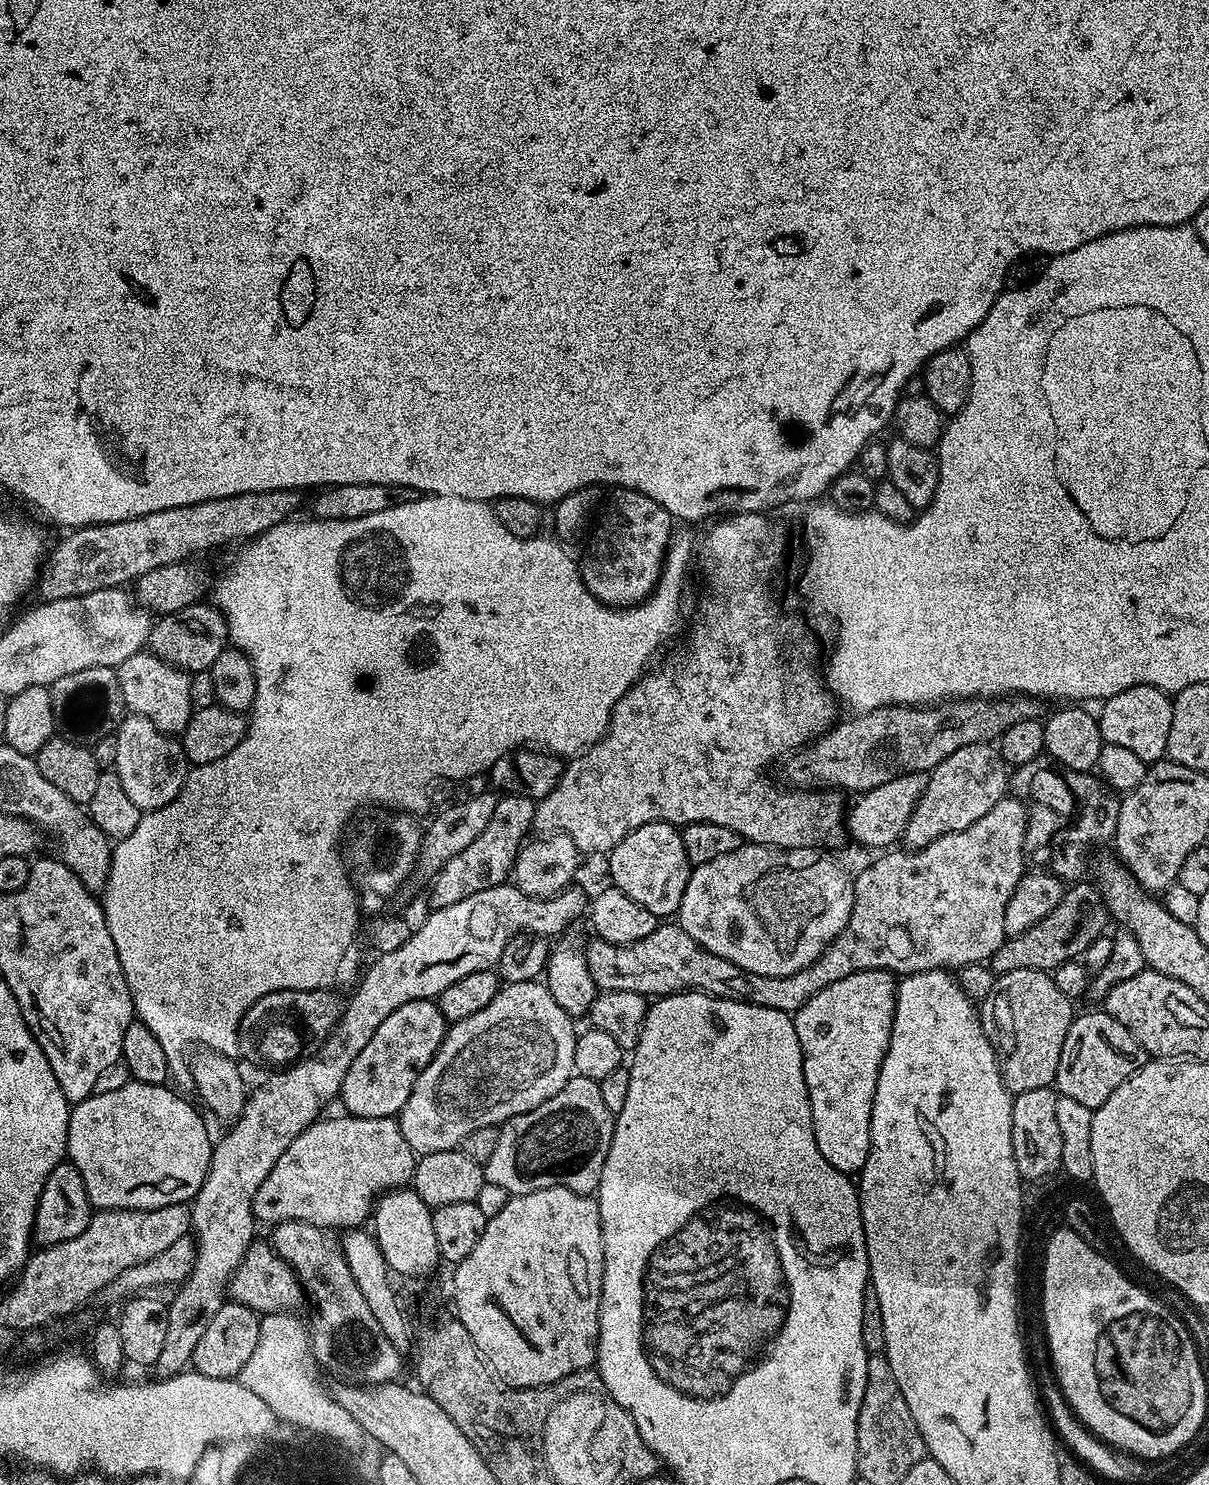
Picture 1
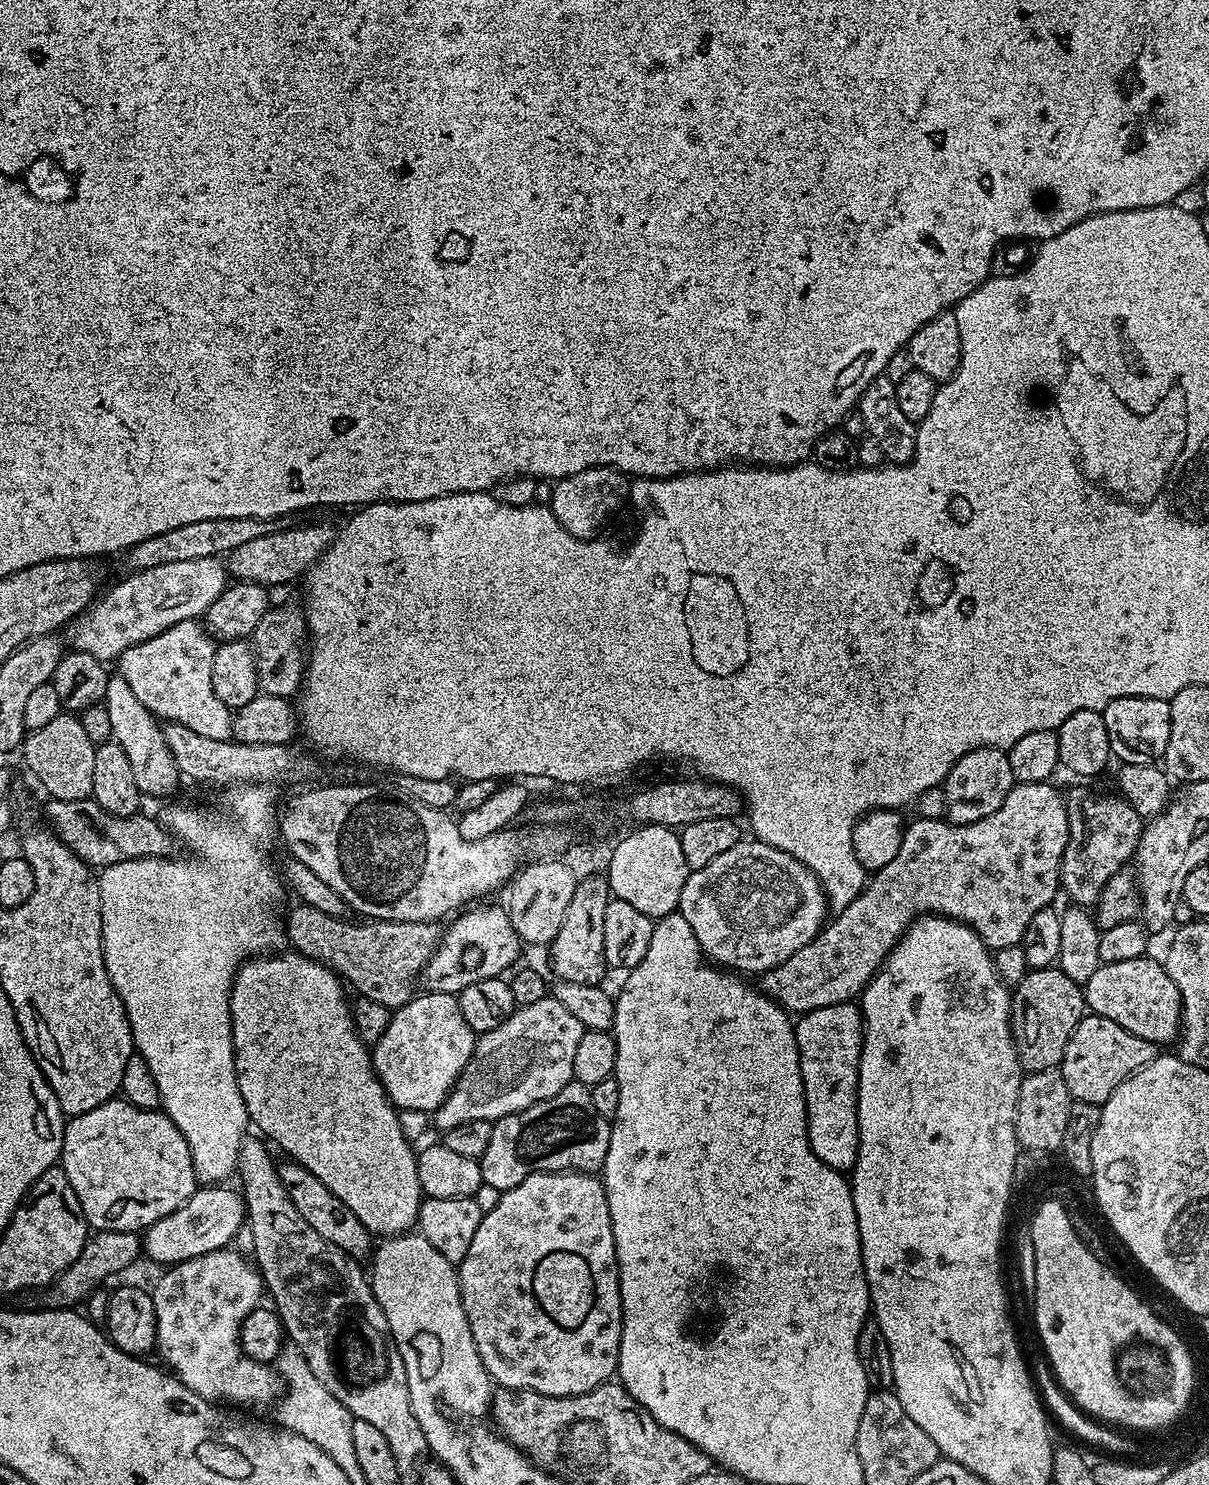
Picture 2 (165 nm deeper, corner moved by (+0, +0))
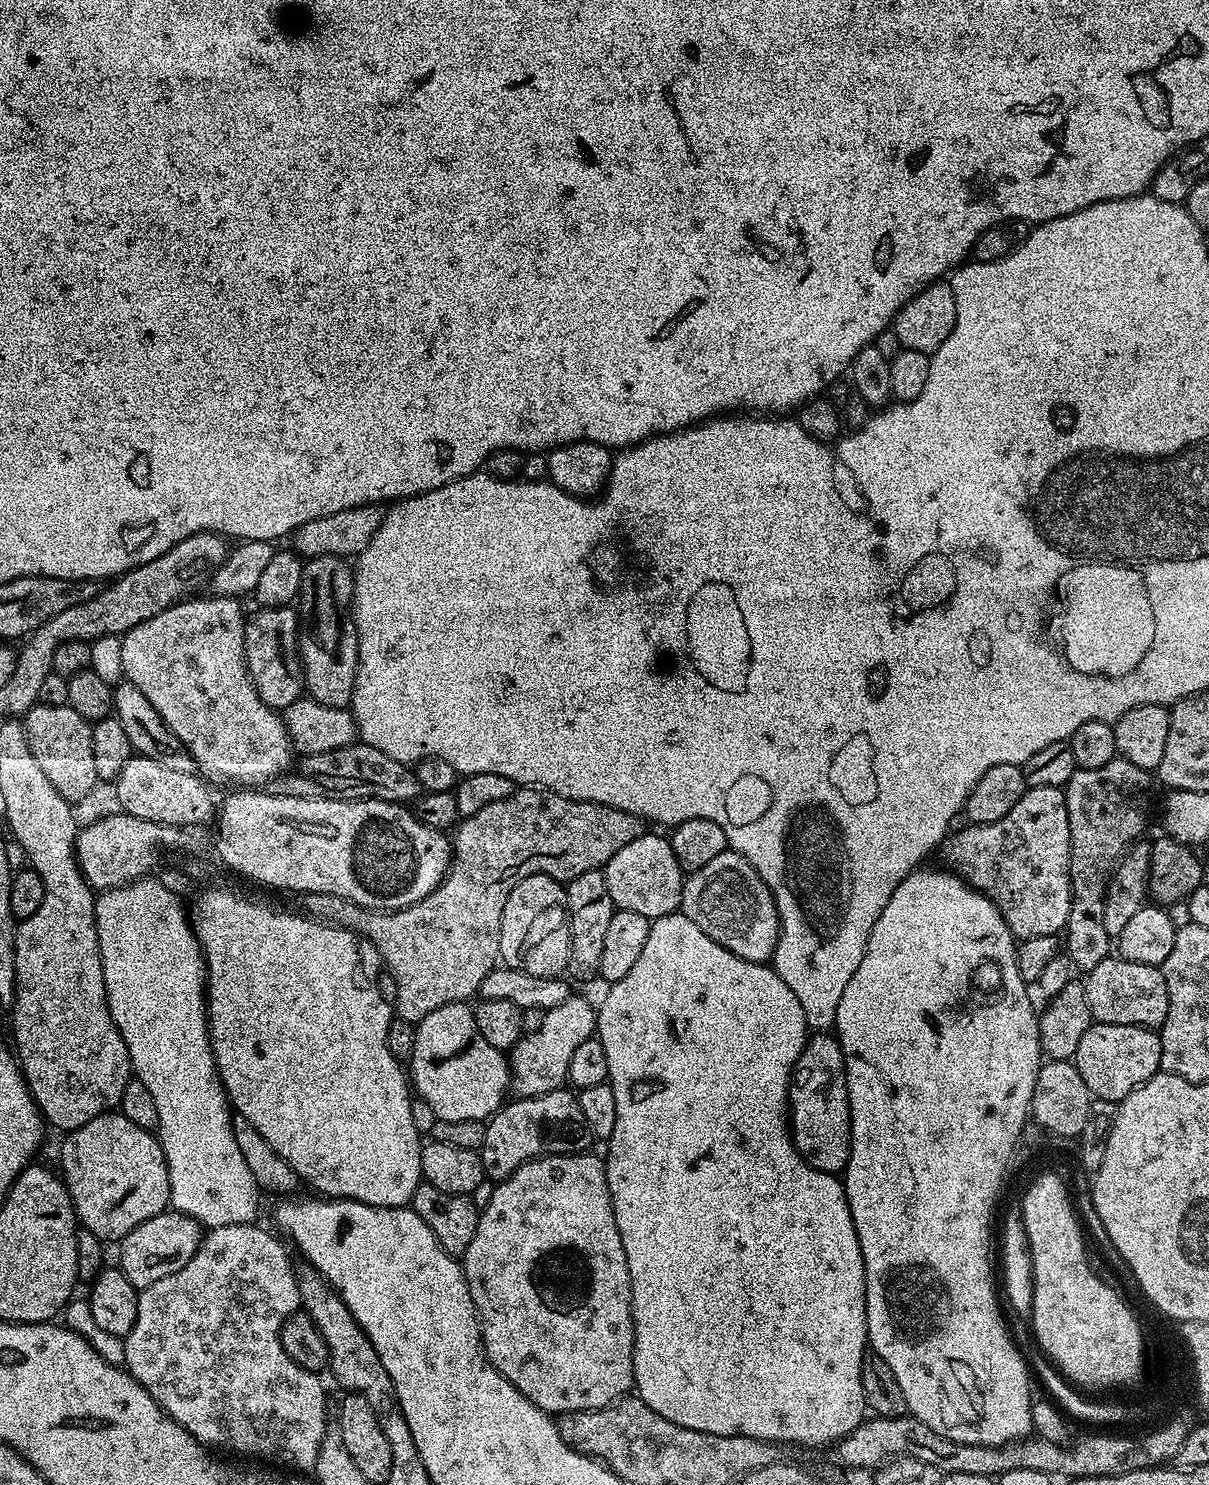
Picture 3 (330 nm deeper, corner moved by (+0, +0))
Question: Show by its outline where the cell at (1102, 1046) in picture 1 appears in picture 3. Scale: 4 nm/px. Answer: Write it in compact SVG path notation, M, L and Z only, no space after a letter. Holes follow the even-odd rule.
M1093 1022L1082 1034L1074 1063L1082 1082L1097 1100L1124 1100L1138 1086L1142 1086L1160 1071L1162 1042L1159 1031L1142 1026L1118 1026Z

